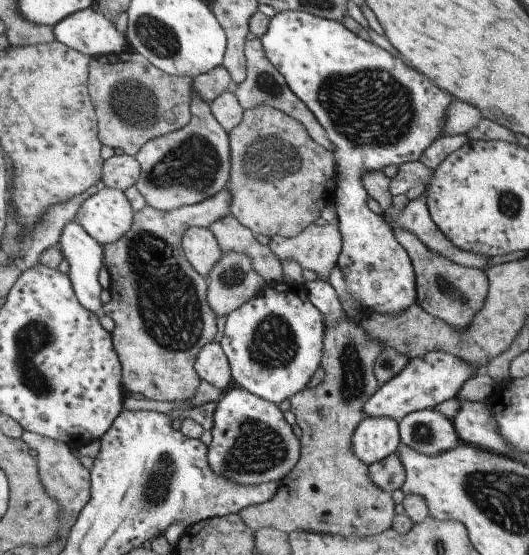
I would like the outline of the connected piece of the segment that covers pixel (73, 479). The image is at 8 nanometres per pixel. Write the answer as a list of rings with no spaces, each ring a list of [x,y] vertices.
[[[25,430],[22,438],[32,449],[37,450],[42,483],[53,498],[63,503],[64,515],[60,521],[72,529],[91,498],[91,470],[80,463],[78,455],[72,453],[72,447],[63,441],[28,430]]]

